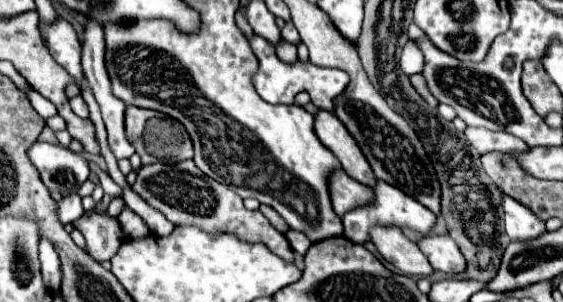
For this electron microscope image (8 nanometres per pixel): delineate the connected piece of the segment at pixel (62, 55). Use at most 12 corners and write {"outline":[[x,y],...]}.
{"outline":[[63,17],[41,19],[39,31],[51,57],[83,77],[81,43]]}

